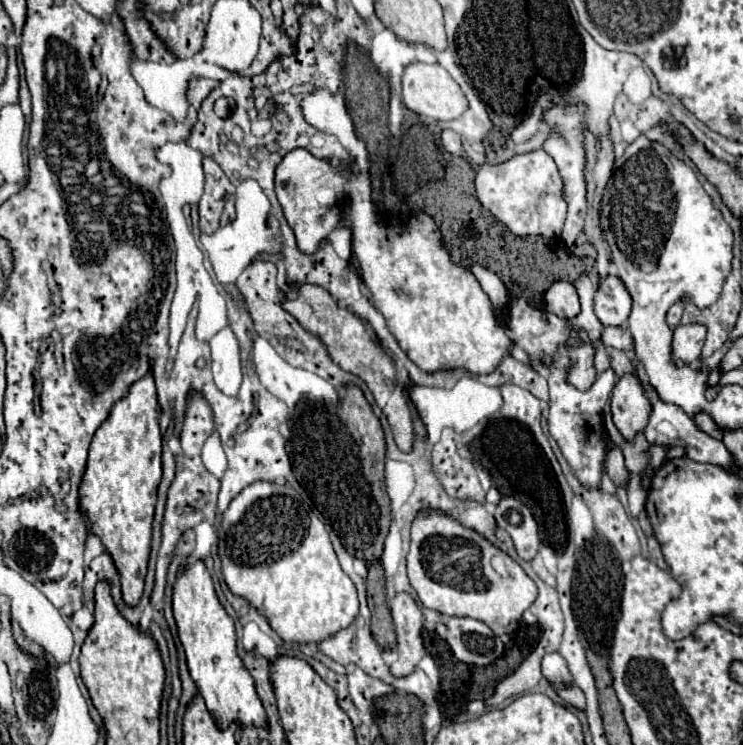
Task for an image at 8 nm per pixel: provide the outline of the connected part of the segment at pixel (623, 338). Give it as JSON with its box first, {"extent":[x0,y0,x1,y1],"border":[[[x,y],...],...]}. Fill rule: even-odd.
{"extent":[601,327,633,351],"border":[[[605,327],[601,341],[605,345],[611,345],[611,347],[617,347],[623,351],[633,351],[633,337],[623,327]]]}

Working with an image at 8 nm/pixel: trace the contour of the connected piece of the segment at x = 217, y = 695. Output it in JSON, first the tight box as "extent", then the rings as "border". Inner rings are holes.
{"extent":[173,559,265,729],"border":[[[201,559],[183,567],[173,585],[173,617],[177,623],[179,641],[185,649],[189,673],[203,695],[209,713],[213,715],[219,729],[227,729],[229,723],[237,721],[243,725],[265,725],[265,709],[255,693],[253,677],[243,669],[237,657],[237,635],[233,619],[221,607],[211,575]]]}

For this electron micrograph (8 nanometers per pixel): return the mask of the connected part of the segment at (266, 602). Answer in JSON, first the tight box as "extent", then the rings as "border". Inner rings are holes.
{"extent":[217,481,359,643],"border":[[[267,481],[247,485],[223,513],[217,555],[229,591],[249,601],[285,643],[321,643],[349,627],[359,611],[355,585],[343,573],[321,519],[293,487],[279,487]]]}

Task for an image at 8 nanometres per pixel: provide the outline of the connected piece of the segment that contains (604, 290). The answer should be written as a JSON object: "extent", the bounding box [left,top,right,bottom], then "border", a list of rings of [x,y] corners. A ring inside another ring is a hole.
{"extent":[595,275,631,325],"border":[[[607,275],[595,289],[595,315],[603,325],[623,325],[631,311],[631,297],[617,275]]]}

